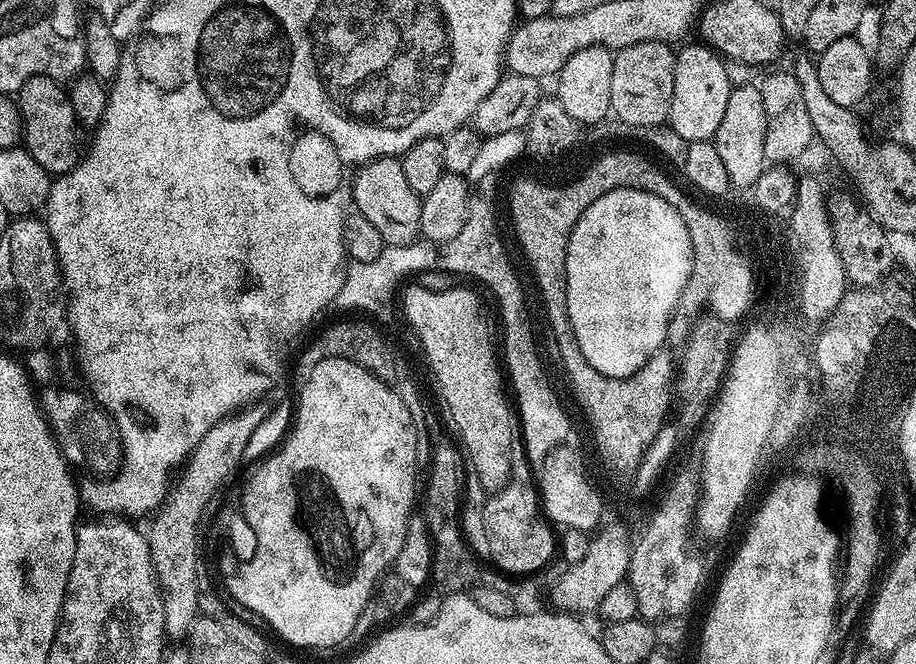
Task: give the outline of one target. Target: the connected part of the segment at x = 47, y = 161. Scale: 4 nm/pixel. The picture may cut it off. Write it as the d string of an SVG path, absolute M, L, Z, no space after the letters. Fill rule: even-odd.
M31 76L20 87L18 103L20 117L24 119L22 144L34 158L34 162L38 162L38 166L42 166L50 174L69 172L79 161L82 152L81 149L76 149L78 121L74 106L61 81L52 80L48 76Z

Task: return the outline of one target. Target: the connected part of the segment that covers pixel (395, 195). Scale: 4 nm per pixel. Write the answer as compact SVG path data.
M389 154L372 161L355 177L352 203L358 215L366 218L366 222L373 224L378 234L382 234L385 245L405 248L408 244L417 243L422 218L422 197L410 190L410 182L406 182L406 173L402 171L395 155Z

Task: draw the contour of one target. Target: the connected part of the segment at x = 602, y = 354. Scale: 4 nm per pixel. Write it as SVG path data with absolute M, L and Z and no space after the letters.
M615 188L578 218L566 250L566 306L574 338L590 366L610 378L626 379L665 347L668 324L692 273L692 243L686 222L670 202L637 188Z

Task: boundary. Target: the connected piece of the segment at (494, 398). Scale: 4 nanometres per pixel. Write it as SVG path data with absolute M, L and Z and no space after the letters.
M412 282L403 292L402 314L411 316L412 323L420 328L420 335L424 337L436 375L456 414L454 428L460 431L459 443L466 453L466 460L475 462L476 472L480 472L480 480L484 480L488 488L500 488L504 476L508 476L508 416L514 408L506 391L497 345L496 348L492 345L492 332L488 329L484 308L479 298L464 286L428 290Z

